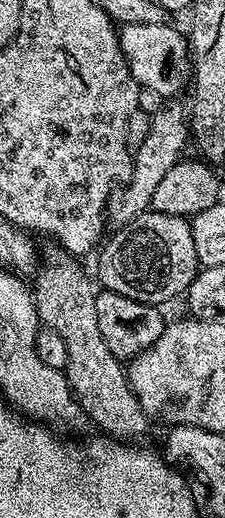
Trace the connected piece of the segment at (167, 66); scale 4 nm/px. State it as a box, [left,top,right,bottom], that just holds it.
[120,24,191,98]

